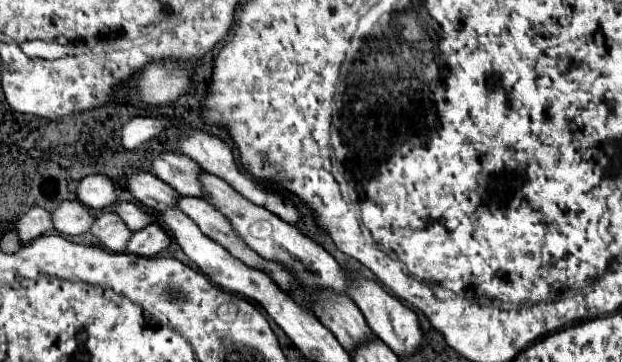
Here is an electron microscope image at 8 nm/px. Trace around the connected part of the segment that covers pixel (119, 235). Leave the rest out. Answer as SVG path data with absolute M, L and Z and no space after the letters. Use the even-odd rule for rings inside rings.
M106 211L106 213L98 215L92 223L90 233L100 241L102 247L106 247L110 251L126 251L126 245L132 237L132 231L112 211Z

